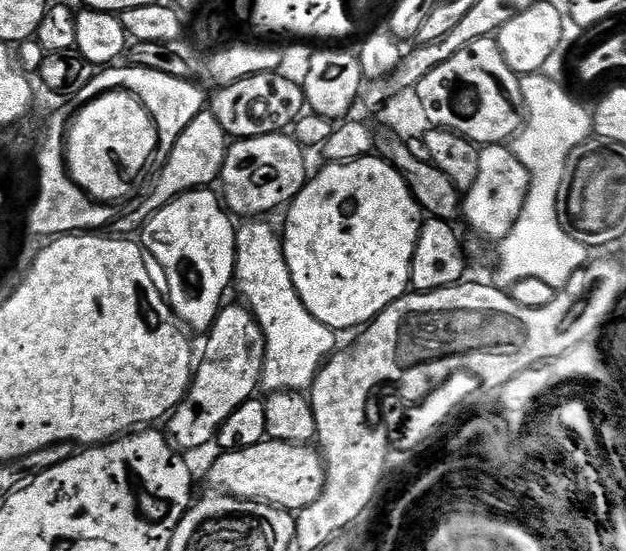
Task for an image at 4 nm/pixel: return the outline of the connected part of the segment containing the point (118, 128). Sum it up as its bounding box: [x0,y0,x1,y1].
[66,91,157,199]

